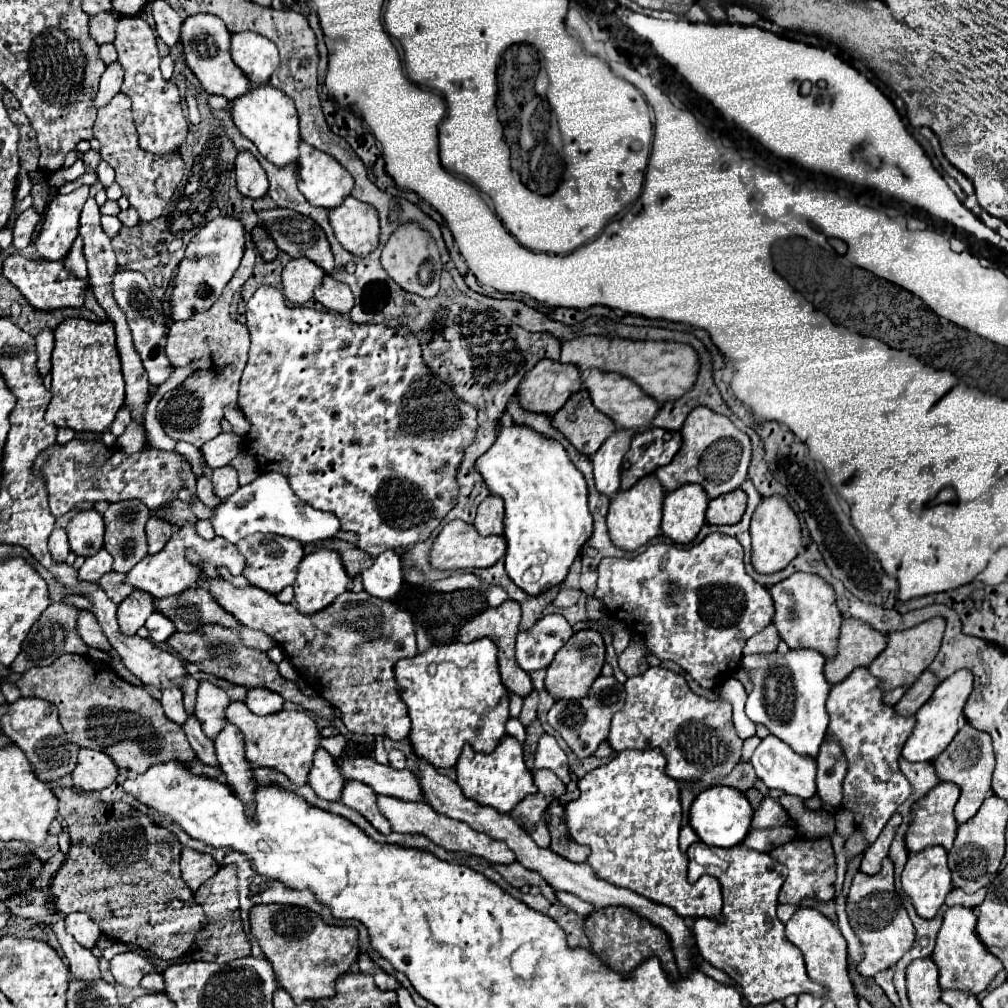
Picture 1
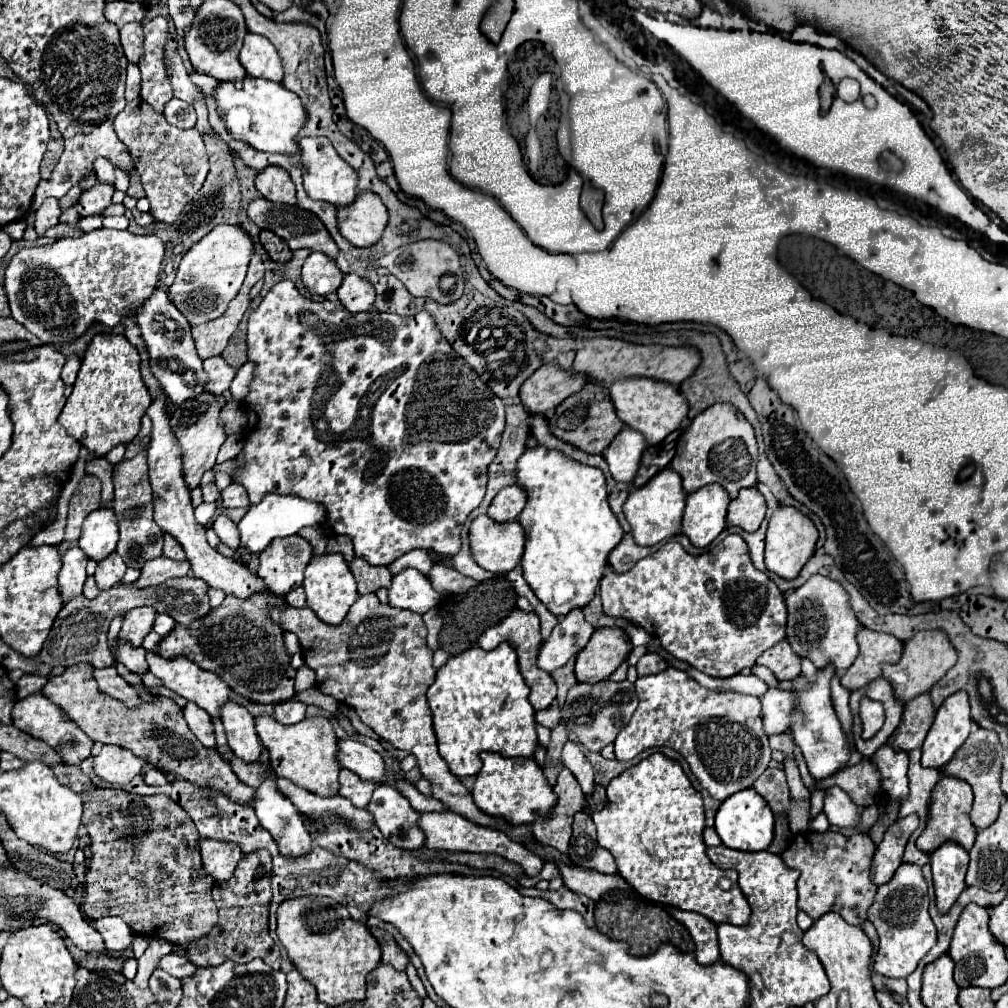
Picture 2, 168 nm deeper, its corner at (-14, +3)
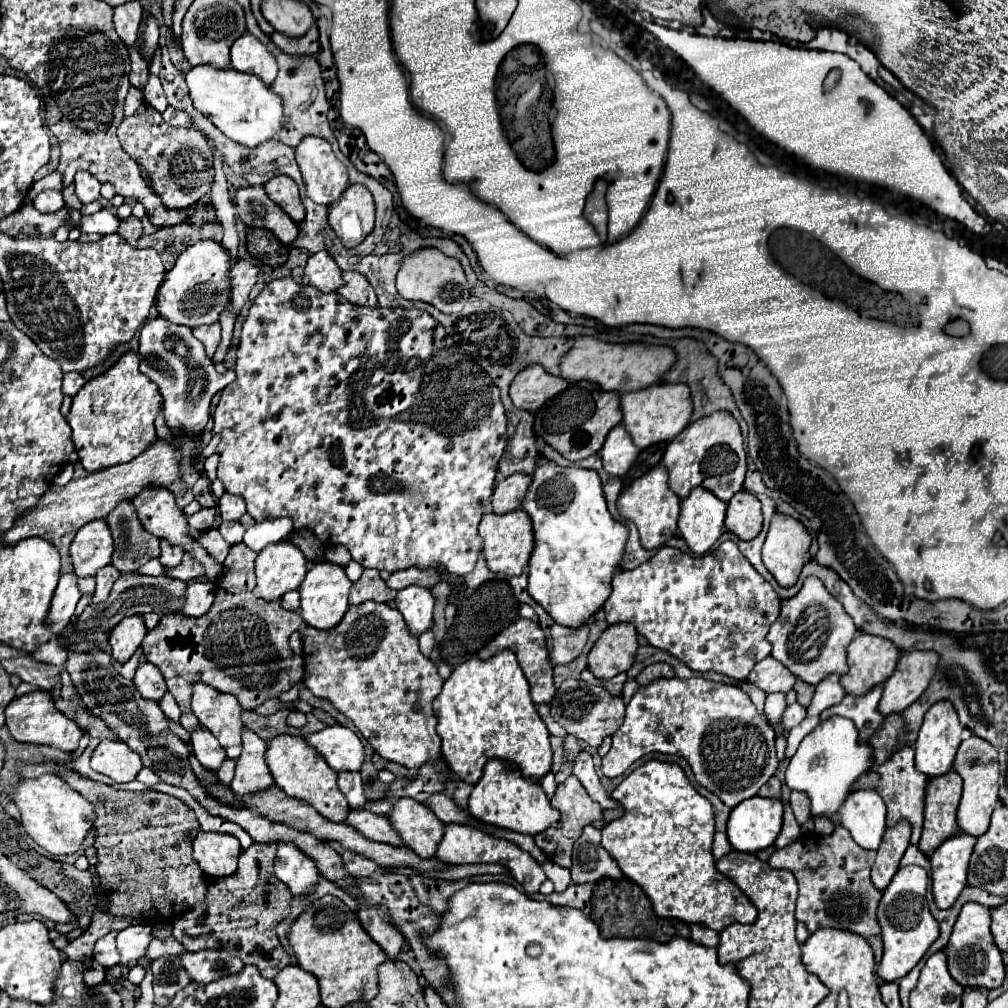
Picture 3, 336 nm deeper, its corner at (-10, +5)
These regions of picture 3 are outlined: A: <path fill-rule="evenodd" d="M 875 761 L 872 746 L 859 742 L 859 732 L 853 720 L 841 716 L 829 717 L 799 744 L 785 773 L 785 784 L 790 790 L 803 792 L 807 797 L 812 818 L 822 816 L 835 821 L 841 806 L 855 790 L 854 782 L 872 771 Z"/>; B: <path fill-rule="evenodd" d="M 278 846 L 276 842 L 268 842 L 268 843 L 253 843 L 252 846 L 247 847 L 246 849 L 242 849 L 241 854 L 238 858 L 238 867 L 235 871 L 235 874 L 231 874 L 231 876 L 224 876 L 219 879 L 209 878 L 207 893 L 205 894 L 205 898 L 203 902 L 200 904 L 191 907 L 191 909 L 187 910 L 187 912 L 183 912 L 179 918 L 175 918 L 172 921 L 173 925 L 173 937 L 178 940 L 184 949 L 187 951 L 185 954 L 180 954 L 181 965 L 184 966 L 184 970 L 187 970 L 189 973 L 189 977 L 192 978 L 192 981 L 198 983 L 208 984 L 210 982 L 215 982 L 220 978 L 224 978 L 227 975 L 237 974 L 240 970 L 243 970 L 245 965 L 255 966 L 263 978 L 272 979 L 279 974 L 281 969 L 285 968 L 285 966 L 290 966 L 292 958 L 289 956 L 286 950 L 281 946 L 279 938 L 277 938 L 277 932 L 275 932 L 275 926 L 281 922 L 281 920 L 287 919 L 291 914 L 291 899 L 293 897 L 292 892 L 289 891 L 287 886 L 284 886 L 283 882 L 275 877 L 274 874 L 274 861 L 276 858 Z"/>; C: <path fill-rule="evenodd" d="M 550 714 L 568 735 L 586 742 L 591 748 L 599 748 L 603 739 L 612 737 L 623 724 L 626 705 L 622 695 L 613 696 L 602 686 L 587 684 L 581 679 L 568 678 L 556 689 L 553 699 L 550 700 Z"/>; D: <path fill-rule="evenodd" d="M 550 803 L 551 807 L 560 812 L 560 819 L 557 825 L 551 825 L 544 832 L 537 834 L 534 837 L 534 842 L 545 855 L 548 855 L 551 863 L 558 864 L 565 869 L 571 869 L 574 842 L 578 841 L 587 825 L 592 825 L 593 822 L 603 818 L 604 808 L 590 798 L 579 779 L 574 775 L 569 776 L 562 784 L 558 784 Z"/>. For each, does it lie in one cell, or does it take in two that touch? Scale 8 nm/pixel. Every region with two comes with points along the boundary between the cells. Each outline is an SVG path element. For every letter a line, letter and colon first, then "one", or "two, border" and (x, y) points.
A: one
B: two, border (187, 951), (197, 951), (206, 948), (225, 949), (235, 954), (246, 964)
C: one
D: one

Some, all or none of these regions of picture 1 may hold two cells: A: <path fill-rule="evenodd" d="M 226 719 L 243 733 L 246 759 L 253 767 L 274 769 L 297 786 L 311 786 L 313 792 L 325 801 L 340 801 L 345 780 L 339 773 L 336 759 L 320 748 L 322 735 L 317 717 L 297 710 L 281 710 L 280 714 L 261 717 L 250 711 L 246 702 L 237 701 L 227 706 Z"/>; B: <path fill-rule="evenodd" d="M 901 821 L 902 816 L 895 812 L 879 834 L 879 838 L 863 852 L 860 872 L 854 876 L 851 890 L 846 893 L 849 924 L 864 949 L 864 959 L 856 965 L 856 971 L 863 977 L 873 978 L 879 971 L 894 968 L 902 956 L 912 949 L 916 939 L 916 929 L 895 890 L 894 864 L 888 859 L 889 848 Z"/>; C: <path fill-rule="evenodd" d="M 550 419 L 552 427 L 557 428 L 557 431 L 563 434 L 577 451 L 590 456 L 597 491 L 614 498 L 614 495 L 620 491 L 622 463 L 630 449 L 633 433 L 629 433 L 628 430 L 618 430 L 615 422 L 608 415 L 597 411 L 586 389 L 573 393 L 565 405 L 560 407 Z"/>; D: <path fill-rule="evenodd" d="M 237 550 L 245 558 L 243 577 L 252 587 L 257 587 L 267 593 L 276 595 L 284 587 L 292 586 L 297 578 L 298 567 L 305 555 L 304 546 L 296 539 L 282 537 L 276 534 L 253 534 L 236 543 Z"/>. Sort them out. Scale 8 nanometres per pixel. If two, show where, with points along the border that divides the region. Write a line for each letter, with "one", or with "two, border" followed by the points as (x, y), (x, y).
A: two, border (320, 748), (313, 756), (312, 766), (307, 778), (308, 784)
B: two, border (887, 858), (881, 862), (880, 869), (874, 874), (869, 875), (859, 872)
C: two, border (618, 430), (615, 430), (592, 456)
D: one

